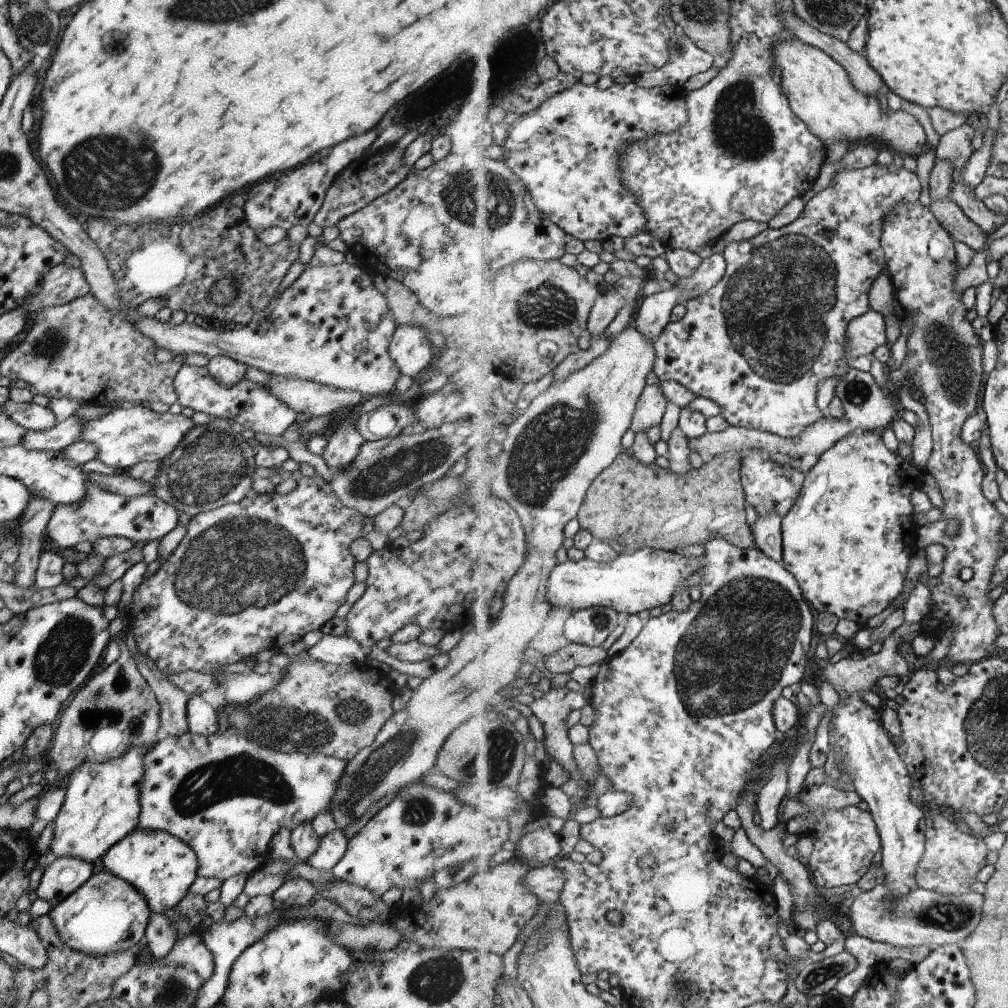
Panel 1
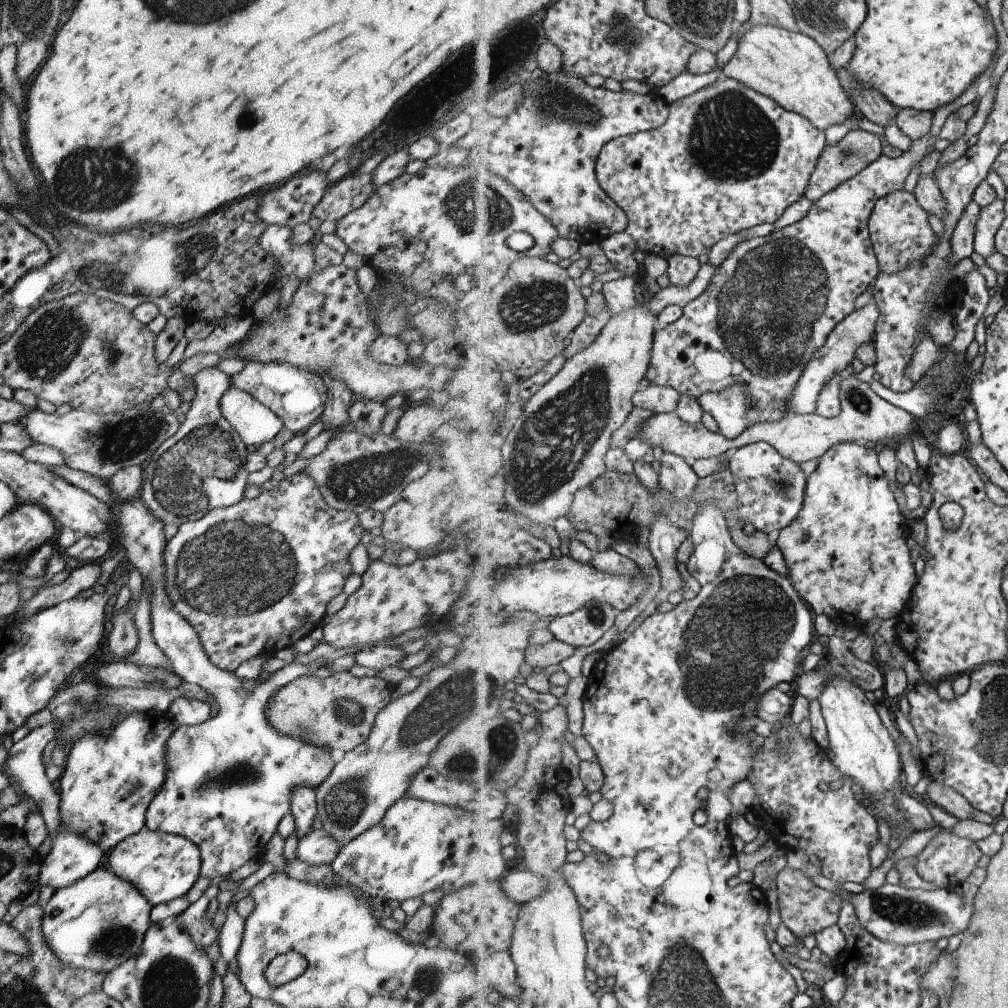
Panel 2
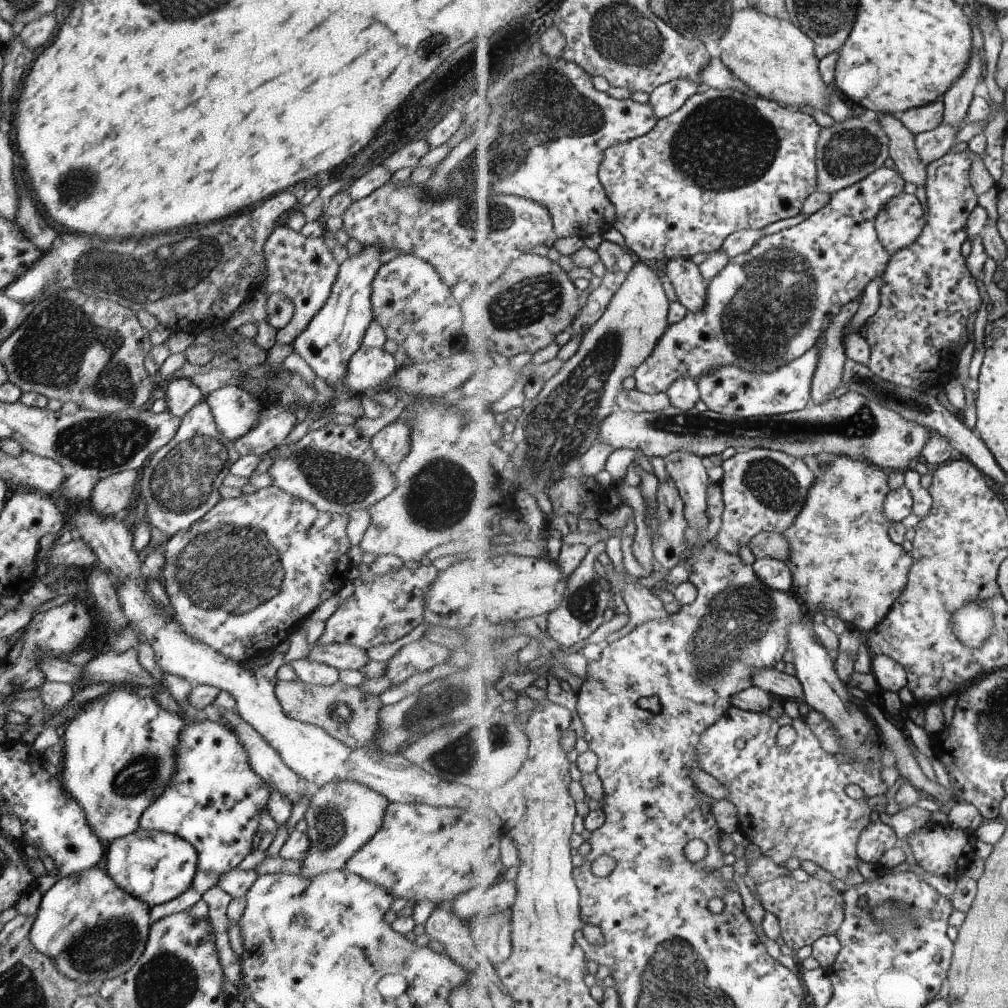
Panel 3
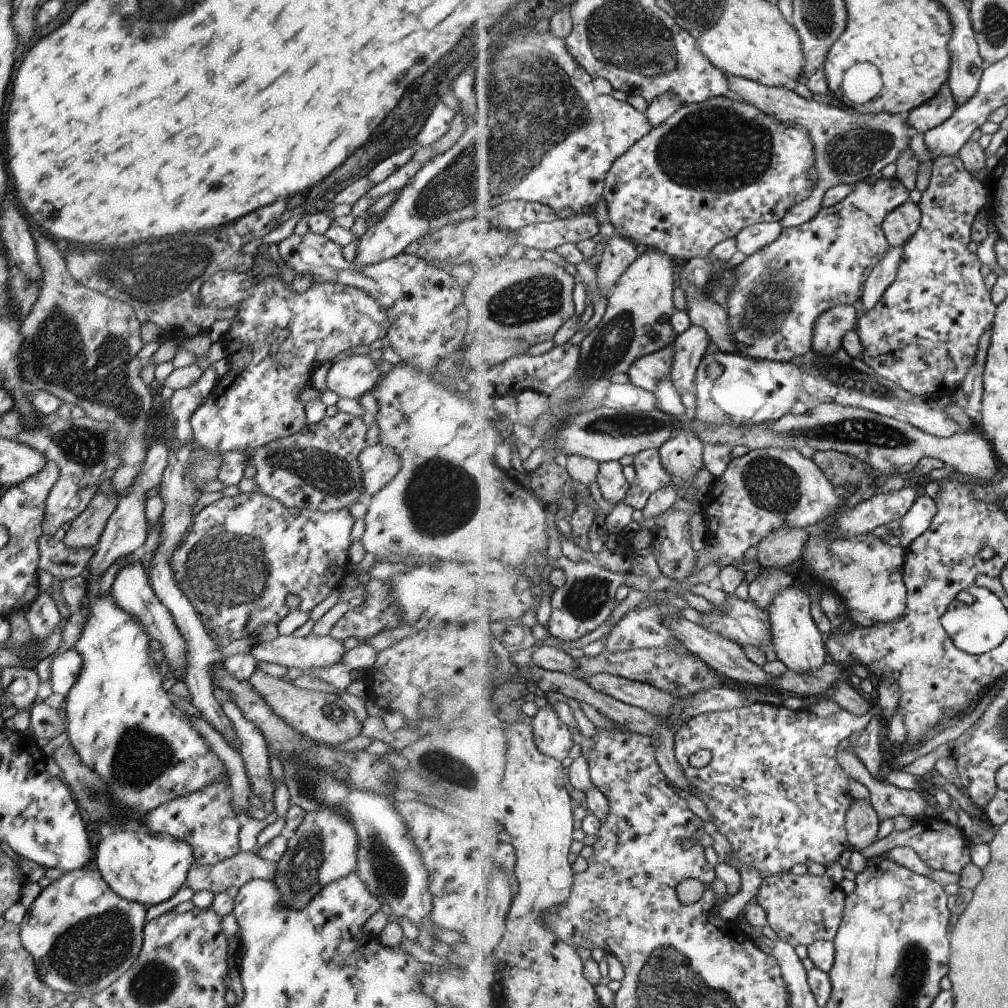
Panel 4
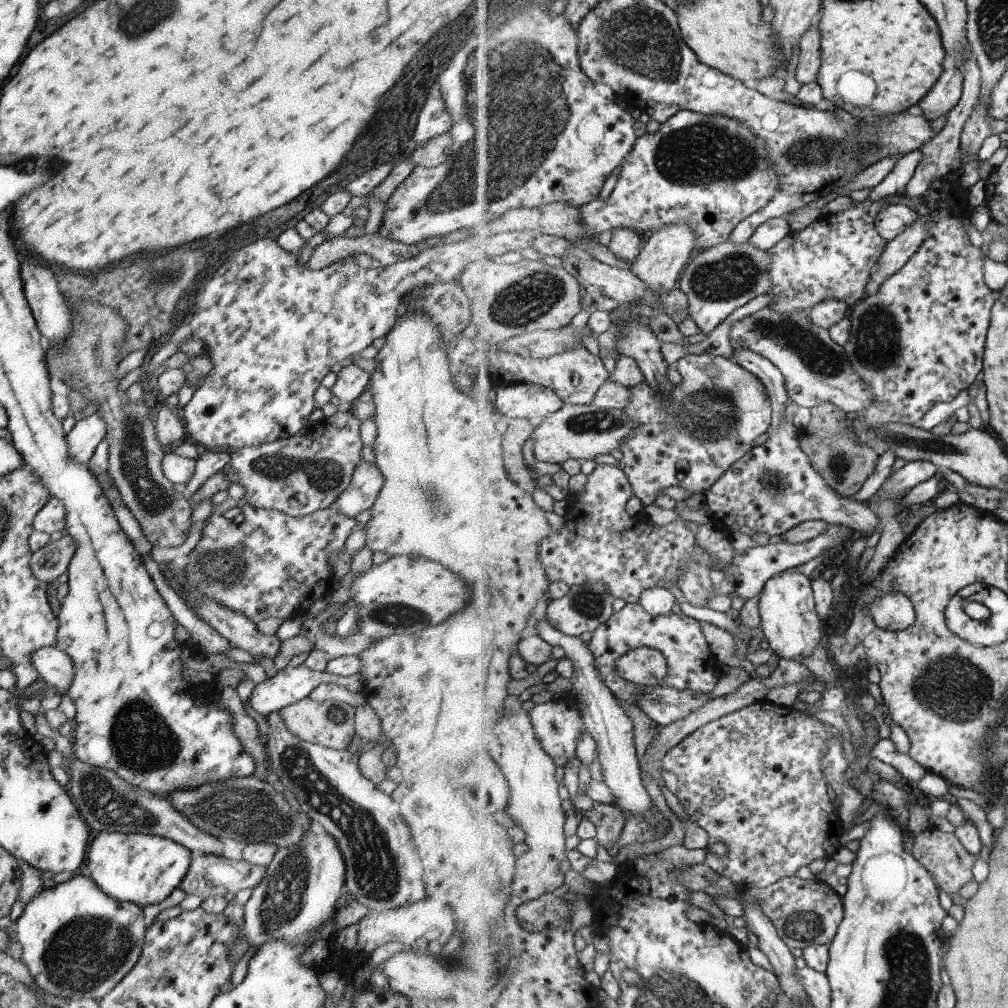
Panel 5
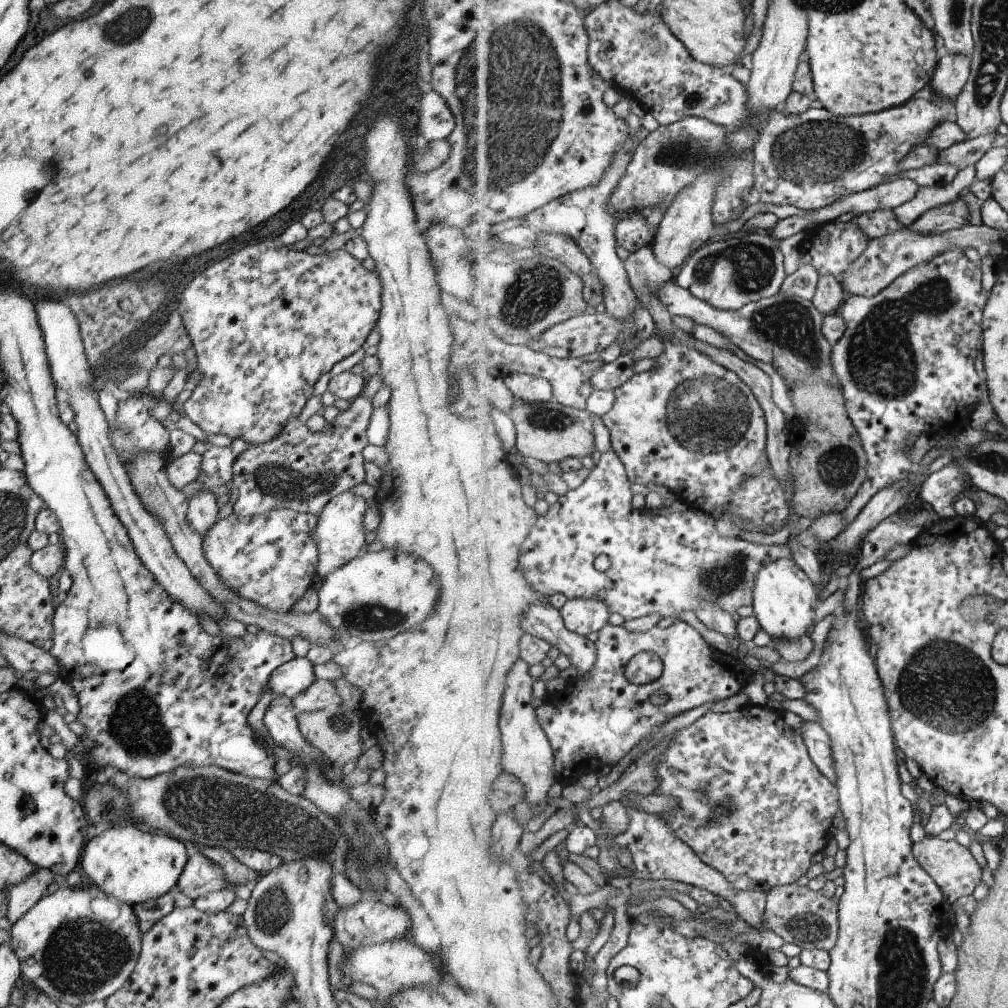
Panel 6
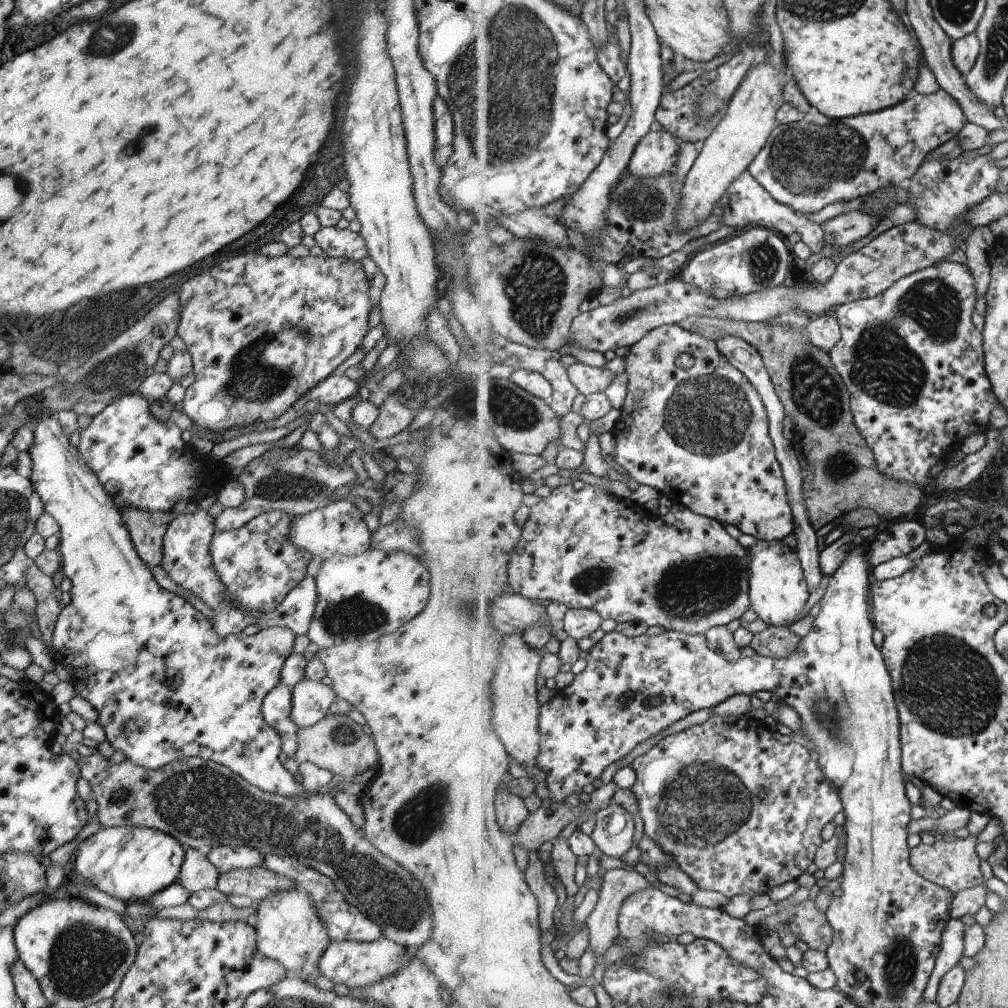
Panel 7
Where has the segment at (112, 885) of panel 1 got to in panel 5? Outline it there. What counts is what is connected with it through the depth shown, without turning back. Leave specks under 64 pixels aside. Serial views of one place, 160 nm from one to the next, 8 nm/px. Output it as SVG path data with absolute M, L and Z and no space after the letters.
M76 871L67 881L41 889L14 920L13 932L22 950L19 959L27 967L37 988L43 992L70 1001L91 999L98 1002L133 968L139 958L146 929L141 909L132 902L119 902L107 896L91 878Z

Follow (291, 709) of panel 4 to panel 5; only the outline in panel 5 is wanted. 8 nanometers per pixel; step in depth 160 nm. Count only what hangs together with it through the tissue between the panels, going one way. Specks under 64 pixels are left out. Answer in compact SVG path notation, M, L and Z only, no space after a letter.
M311 697L300 698L297 702L278 710L286 729L299 740L325 748L345 749L354 734L354 709L341 700L314 701Z

